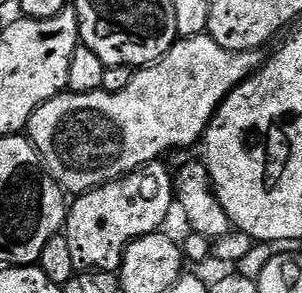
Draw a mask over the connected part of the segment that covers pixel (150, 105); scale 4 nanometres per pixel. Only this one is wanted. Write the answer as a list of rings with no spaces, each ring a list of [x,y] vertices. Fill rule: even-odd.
[[[206,34],[202,36],[189,36],[186,38],[176,39],[175,45],[162,56],[160,60],[155,61],[138,69],[139,72],[120,92],[107,92],[108,90],[100,90],[97,92],[73,92],[64,90],[59,95],[54,96],[49,102],[44,104],[34,112],[31,116],[29,125],[29,139],[31,144],[39,151],[39,158],[44,168],[47,170],[48,176],[55,179],[56,184],[60,189],[71,191],[71,194],[82,194],[88,192],[90,188],[96,188],[101,184],[108,184],[113,180],[119,180],[122,176],[127,176],[130,172],[136,172],[139,168],[143,168],[149,162],[148,157],[155,158],[158,152],[163,152],[172,144],[175,148],[187,148],[190,144],[200,143],[201,137],[206,133],[207,125],[211,123],[215,112],[219,105],[223,103],[230,92],[234,88],[239,87],[243,81],[248,80],[253,73],[262,68],[265,63],[265,56],[262,51],[256,50],[253,52],[230,52],[225,50],[225,46],[217,46],[217,42],[212,36]]]

